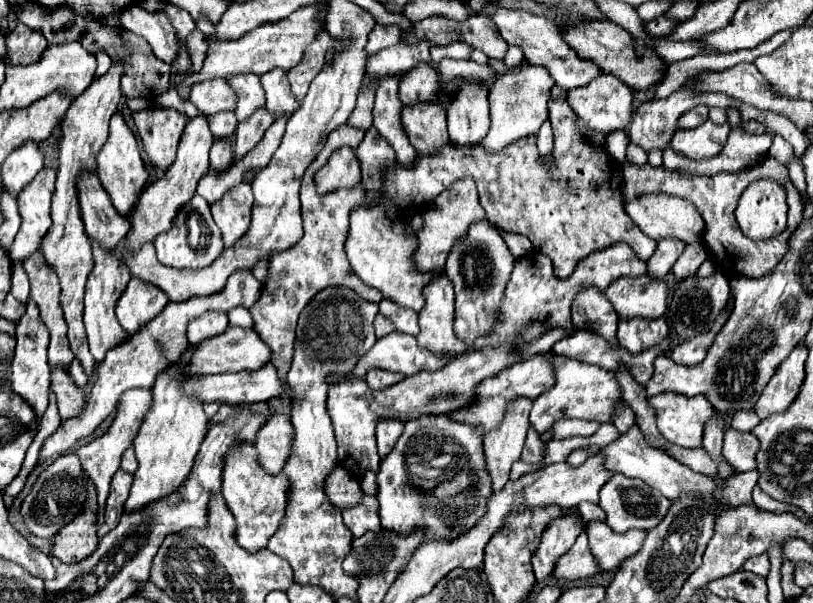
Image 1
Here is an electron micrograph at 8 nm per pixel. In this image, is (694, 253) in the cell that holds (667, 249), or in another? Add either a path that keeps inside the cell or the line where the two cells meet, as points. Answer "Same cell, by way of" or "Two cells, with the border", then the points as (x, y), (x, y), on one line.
Two cells, with the border (672, 272), (675, 262), (677, 262), (681, 254), (683, 253), (686, 245)

